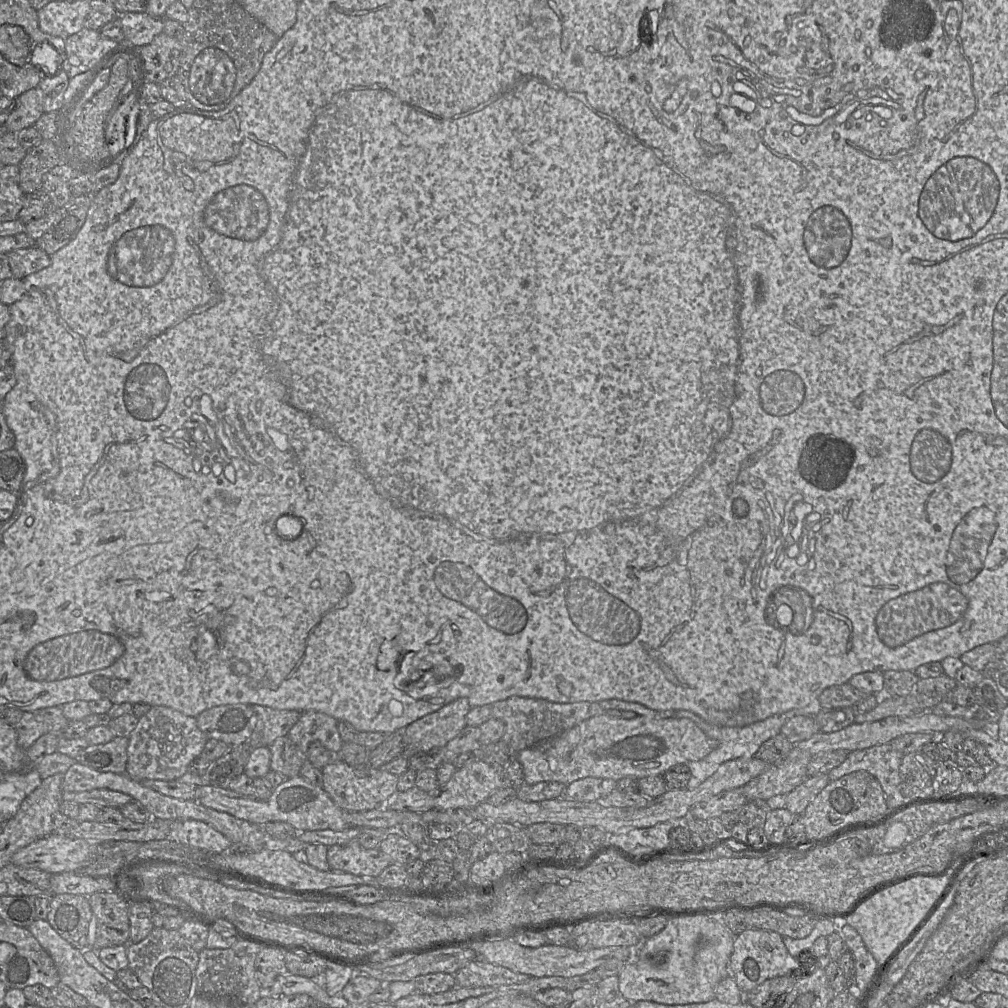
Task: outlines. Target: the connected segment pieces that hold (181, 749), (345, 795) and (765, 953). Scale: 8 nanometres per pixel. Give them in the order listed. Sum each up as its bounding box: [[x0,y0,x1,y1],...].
[[126,706,208,781],[322,757,398,812],[728,928,799,994]]

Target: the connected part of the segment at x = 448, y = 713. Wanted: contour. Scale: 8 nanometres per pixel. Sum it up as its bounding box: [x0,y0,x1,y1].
[403,698,472,751]

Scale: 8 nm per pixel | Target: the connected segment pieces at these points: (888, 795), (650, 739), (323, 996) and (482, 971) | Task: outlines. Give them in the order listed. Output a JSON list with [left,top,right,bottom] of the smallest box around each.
[[827,743,905,808],[514,713,717,786],[264,973,329,1007],[454,959,534,988]]

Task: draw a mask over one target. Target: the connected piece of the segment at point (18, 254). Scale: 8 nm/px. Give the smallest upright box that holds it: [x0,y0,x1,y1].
[6,246,51,280]

